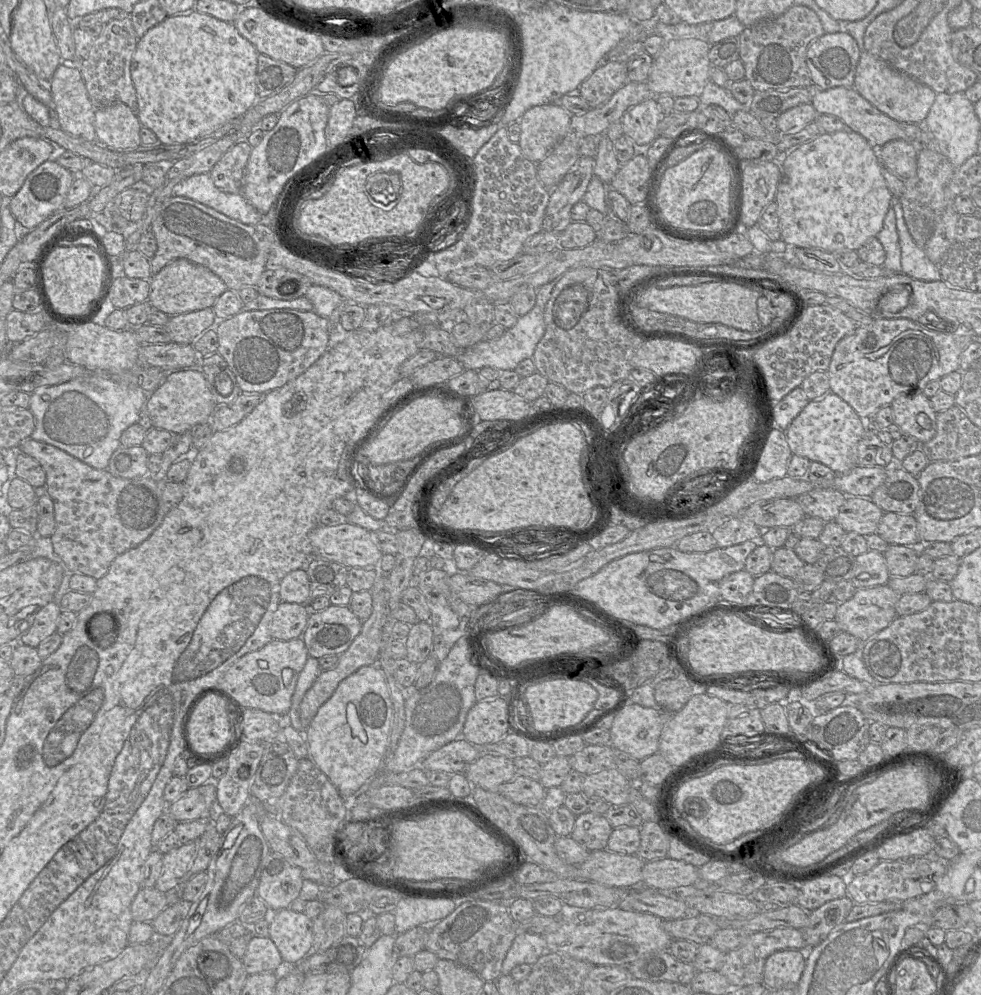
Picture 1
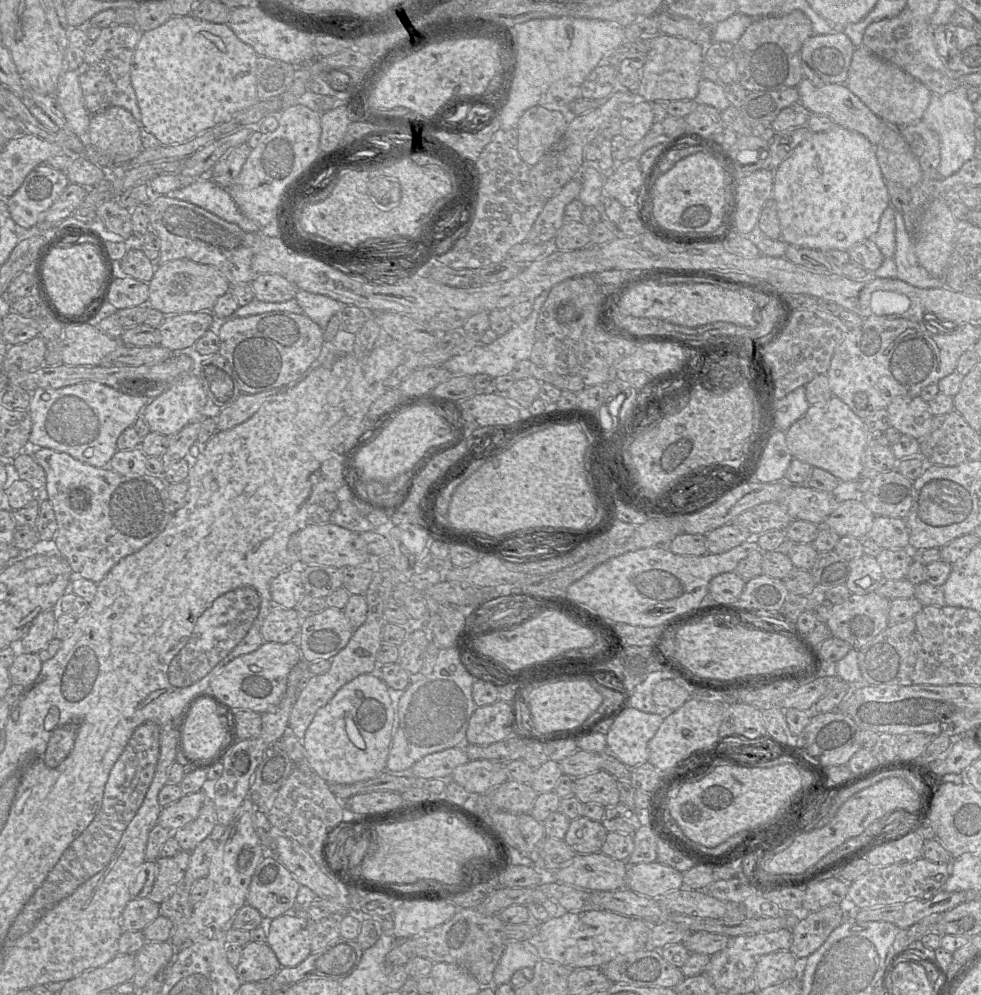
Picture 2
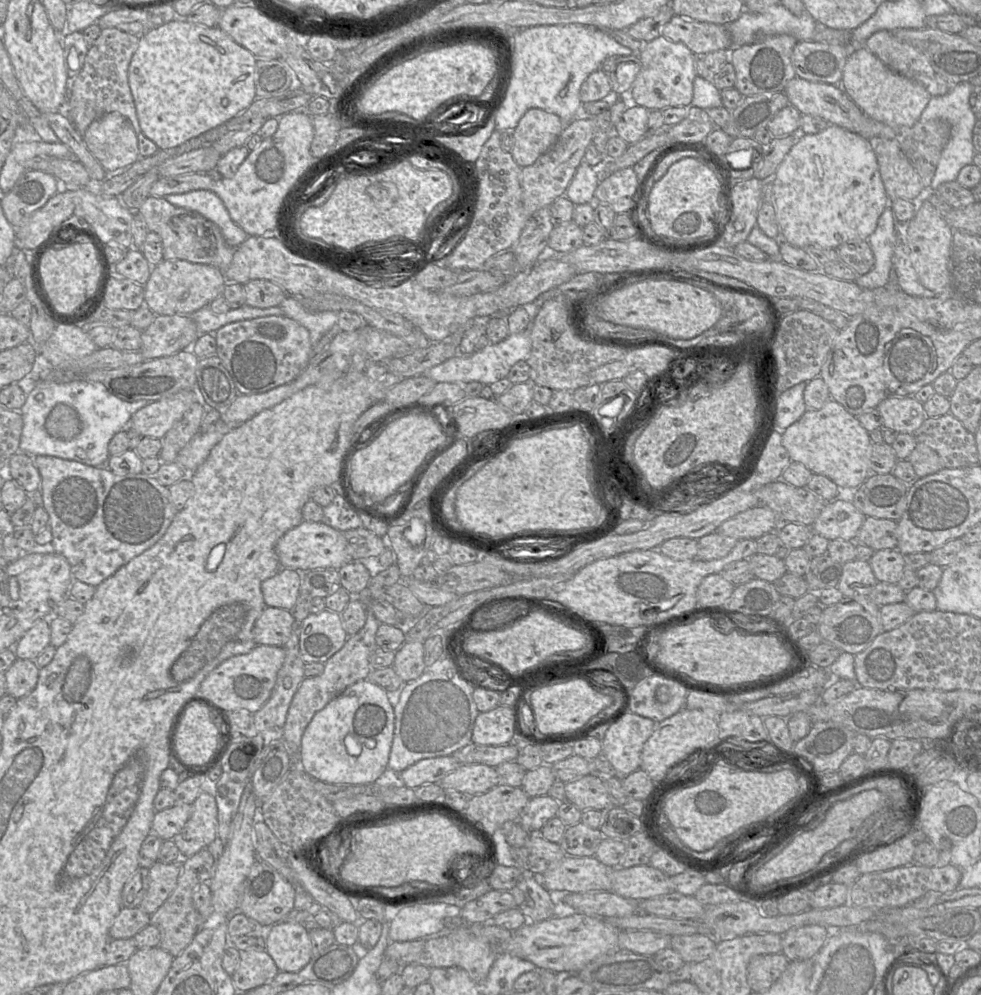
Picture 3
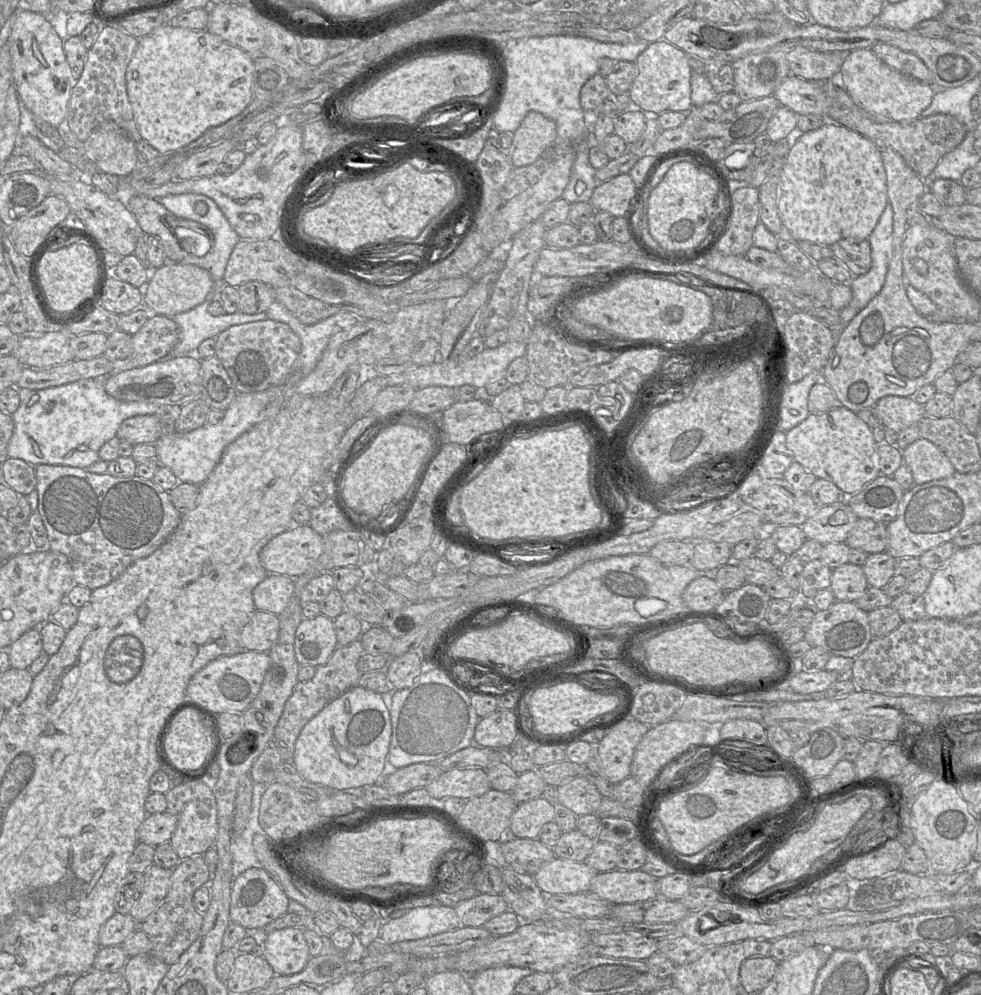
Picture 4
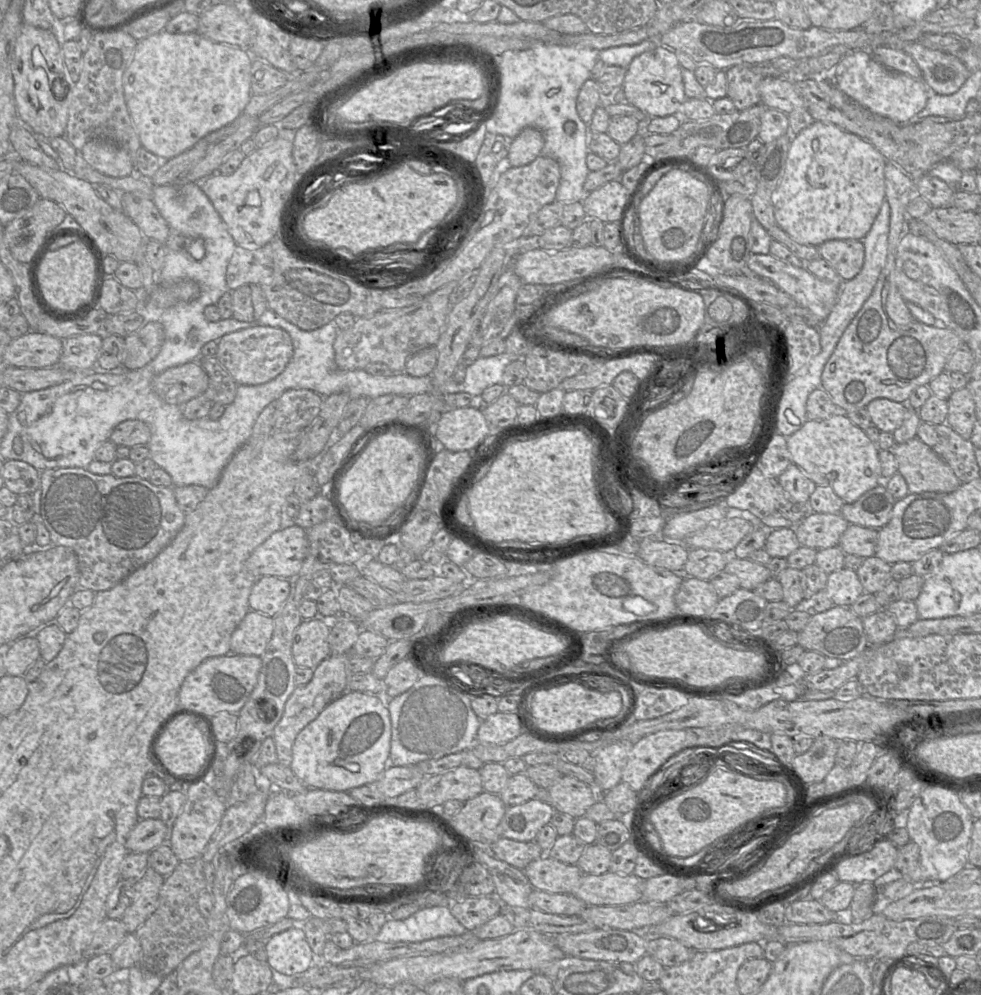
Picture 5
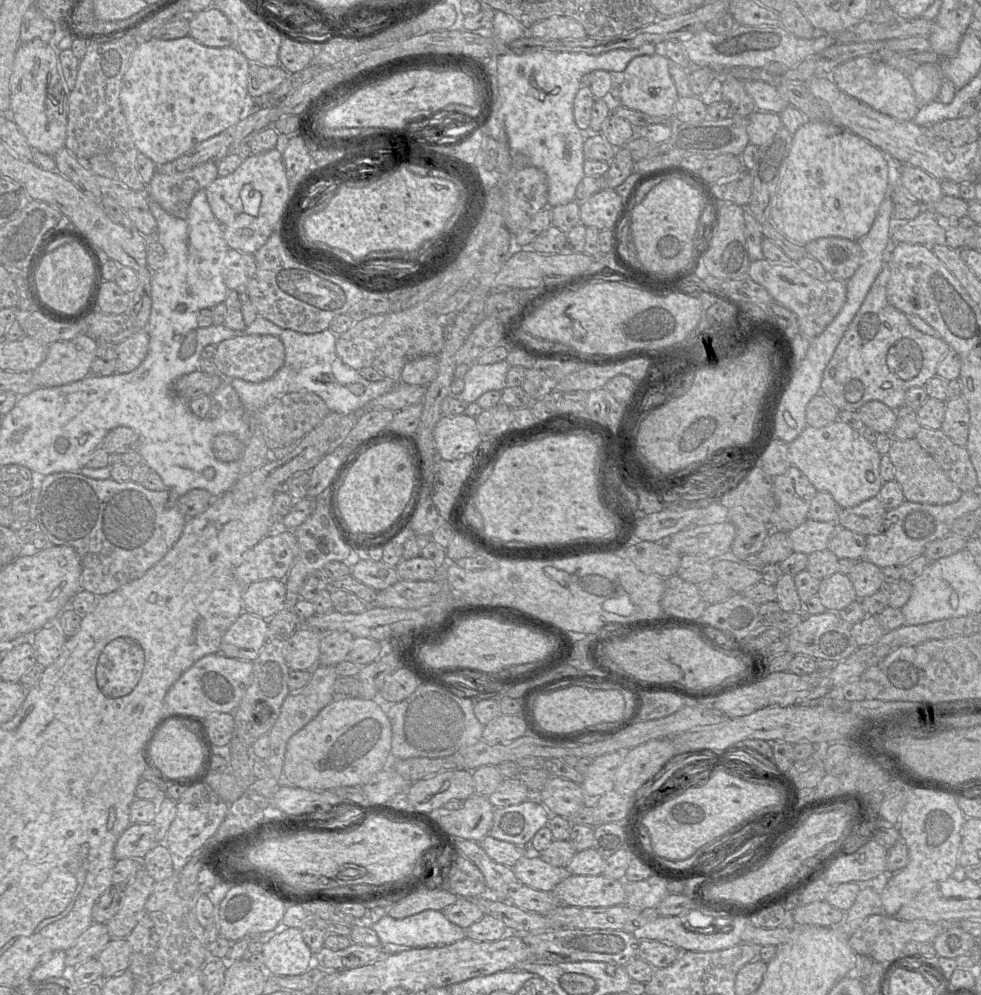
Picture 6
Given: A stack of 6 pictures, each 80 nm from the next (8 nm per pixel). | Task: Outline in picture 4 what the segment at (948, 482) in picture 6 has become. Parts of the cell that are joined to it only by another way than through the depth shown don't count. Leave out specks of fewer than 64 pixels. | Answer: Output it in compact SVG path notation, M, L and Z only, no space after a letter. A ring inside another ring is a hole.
M926 439L916 440L901 454L903 464L910 469L915 485L947 478L956 472L949 459Z

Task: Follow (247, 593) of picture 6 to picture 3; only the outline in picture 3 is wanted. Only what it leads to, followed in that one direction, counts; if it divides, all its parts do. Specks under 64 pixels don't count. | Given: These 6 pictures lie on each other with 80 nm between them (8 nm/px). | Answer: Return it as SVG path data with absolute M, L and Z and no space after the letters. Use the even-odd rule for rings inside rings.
M281 568L275 575L261 583L266 607L292 610L299 596L301 571Z

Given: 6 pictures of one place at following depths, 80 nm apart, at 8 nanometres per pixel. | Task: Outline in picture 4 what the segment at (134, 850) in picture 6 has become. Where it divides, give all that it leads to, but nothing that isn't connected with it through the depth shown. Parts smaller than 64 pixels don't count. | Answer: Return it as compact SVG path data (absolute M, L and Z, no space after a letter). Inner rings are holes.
M167 811L147 815L138 828L139 842L157 847L170 839L177 826L178 815Z

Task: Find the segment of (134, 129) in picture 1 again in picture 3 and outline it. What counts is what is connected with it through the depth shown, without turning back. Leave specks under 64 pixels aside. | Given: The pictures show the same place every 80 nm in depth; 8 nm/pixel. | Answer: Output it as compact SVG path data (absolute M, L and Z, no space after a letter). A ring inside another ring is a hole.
M119 112L94 120L83 140L106 172L128 168L139 159L138 137L130 121Z

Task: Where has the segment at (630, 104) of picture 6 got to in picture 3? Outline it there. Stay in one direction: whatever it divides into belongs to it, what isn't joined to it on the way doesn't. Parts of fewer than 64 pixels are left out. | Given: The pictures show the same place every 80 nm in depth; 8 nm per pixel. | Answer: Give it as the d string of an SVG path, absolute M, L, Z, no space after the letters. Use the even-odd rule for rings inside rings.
M664 36L653 39L639 55L641 68L634 80L628 99L648 110L666 107L692 106L696 55L683 43L673 42Z

